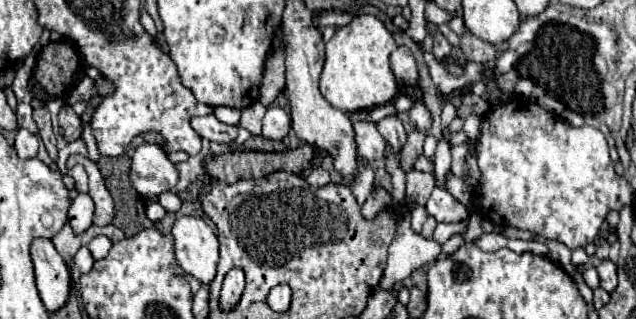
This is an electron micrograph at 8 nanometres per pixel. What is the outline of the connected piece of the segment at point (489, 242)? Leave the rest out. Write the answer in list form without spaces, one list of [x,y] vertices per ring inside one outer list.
[[[485,233],[485,235],[481,235],[475,243],[477,243],[483,251],[497,251],[497,249],[503,249],[503,247],[515,251],[515,239],[509,239],[509,237],[501,235],[501,233]]]

